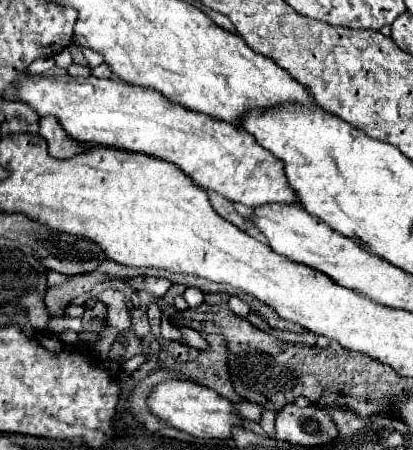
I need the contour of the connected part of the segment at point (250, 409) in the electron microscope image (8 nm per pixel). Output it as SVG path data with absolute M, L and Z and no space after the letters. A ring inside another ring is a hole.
M238 402L238 404L236 404L236 410L238 410L244 418L248 418L248 420L252 420L252 422L260 422L260 418L262 418L260 406L250 404L250 402Z

